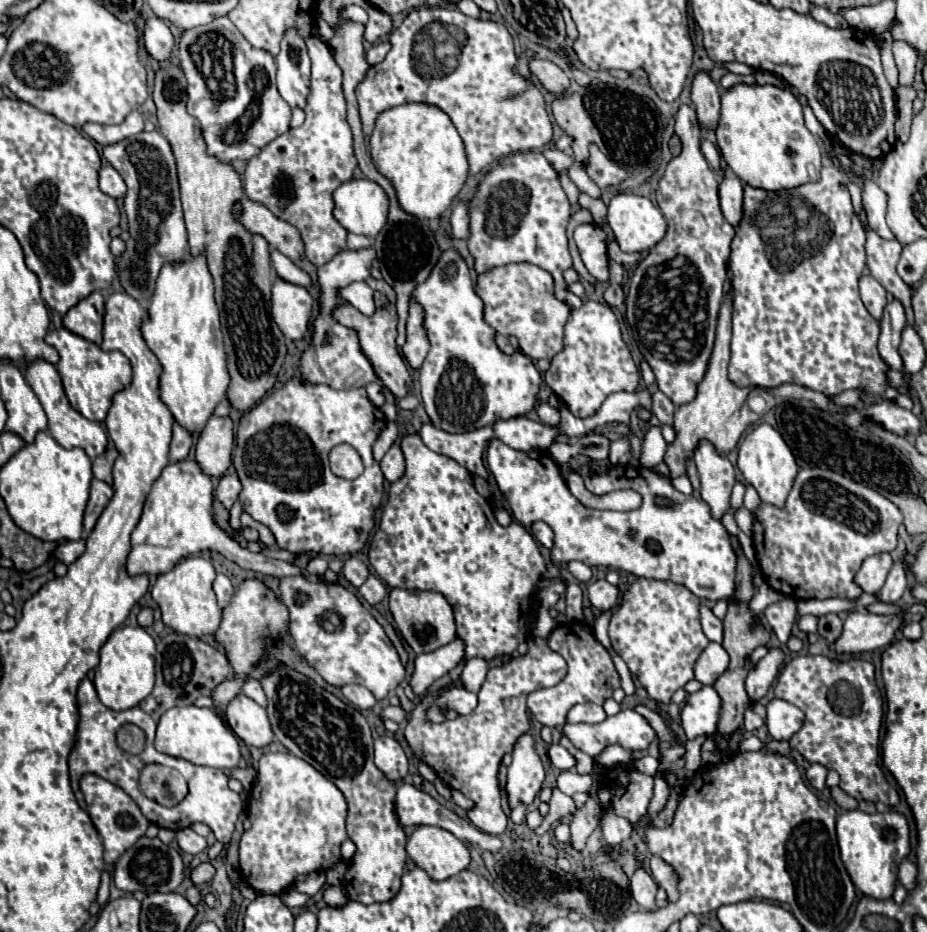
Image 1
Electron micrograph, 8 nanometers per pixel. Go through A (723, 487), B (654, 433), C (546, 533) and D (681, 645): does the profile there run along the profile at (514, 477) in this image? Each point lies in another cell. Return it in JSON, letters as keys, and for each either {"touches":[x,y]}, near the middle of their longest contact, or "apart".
{"A":{"touches":[708,507]},"B":{"touches":[646,467]},"C":{"touches":[549,527]},"D":{"touches":[675,583]}}

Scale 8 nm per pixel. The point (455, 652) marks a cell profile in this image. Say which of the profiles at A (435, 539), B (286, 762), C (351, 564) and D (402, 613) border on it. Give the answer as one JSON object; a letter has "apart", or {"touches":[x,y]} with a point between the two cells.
{"A":{"touches":[463,648]},"B":"apart","C":"apart","D":{"touches":[437,648]}}

